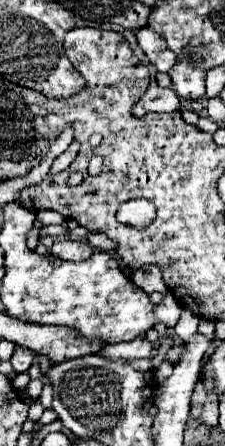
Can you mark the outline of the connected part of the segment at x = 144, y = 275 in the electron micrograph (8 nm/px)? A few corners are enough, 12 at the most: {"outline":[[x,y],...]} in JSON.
{"outline":[[158,266],[134,270],[132,282],[146,294],[168,294]]}

